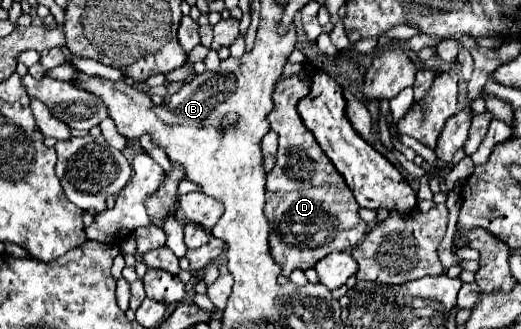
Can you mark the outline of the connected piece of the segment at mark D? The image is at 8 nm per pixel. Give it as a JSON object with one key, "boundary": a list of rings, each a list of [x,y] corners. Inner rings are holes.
{"boundary":[[[299,75],[283,77],[277,81],[273,89],[273,109],[267,117],[269,127],[279,135],[279,151],[277,151],[277,163],[273,171],[267,173],[267,205],[265,205],[265,217],[269,221],[269,251],[273,261],[281,267],[279,283],[287,283],[291,271],[301,269],[307,271],[315,267],[317,261],[321,261],[325,255],[333,251],[347,251],[359,245],[363,241],[367,223],[357,215],[359,205],[351,193],[351,189],[345,185],[341,173],[333,167],[329,157],[321,151],[315,137],[305,127],[303,119],[297,113],[297,103],[305,95],[309,95],[311,83]]]}

